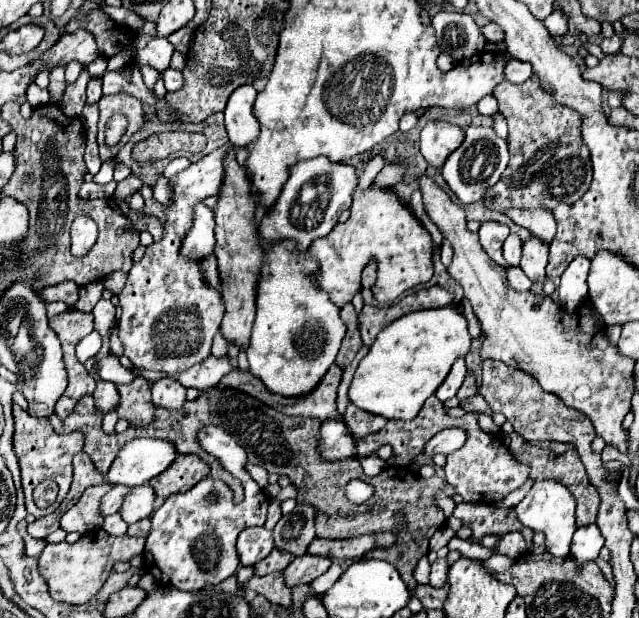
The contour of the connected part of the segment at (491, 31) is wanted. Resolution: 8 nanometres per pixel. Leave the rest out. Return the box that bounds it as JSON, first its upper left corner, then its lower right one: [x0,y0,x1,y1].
[480,22,504,42]

